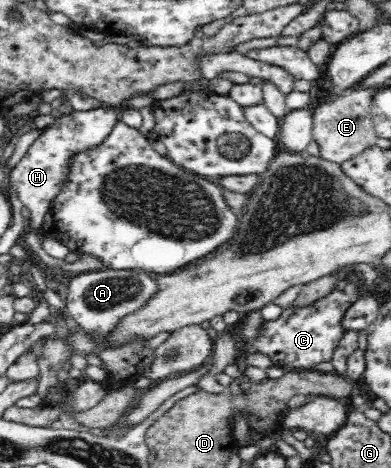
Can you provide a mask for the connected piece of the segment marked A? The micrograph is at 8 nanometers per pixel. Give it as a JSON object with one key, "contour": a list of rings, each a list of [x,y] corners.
{"contour":[[[112,270],[83,272],[71,279],[68,294],[64,300],[69,316],[76,320],[88,333],[96,333],[103,337],[109,333],[125,314],[140,308],[154,292],[157,283],[147,273],[140,270]]]}

